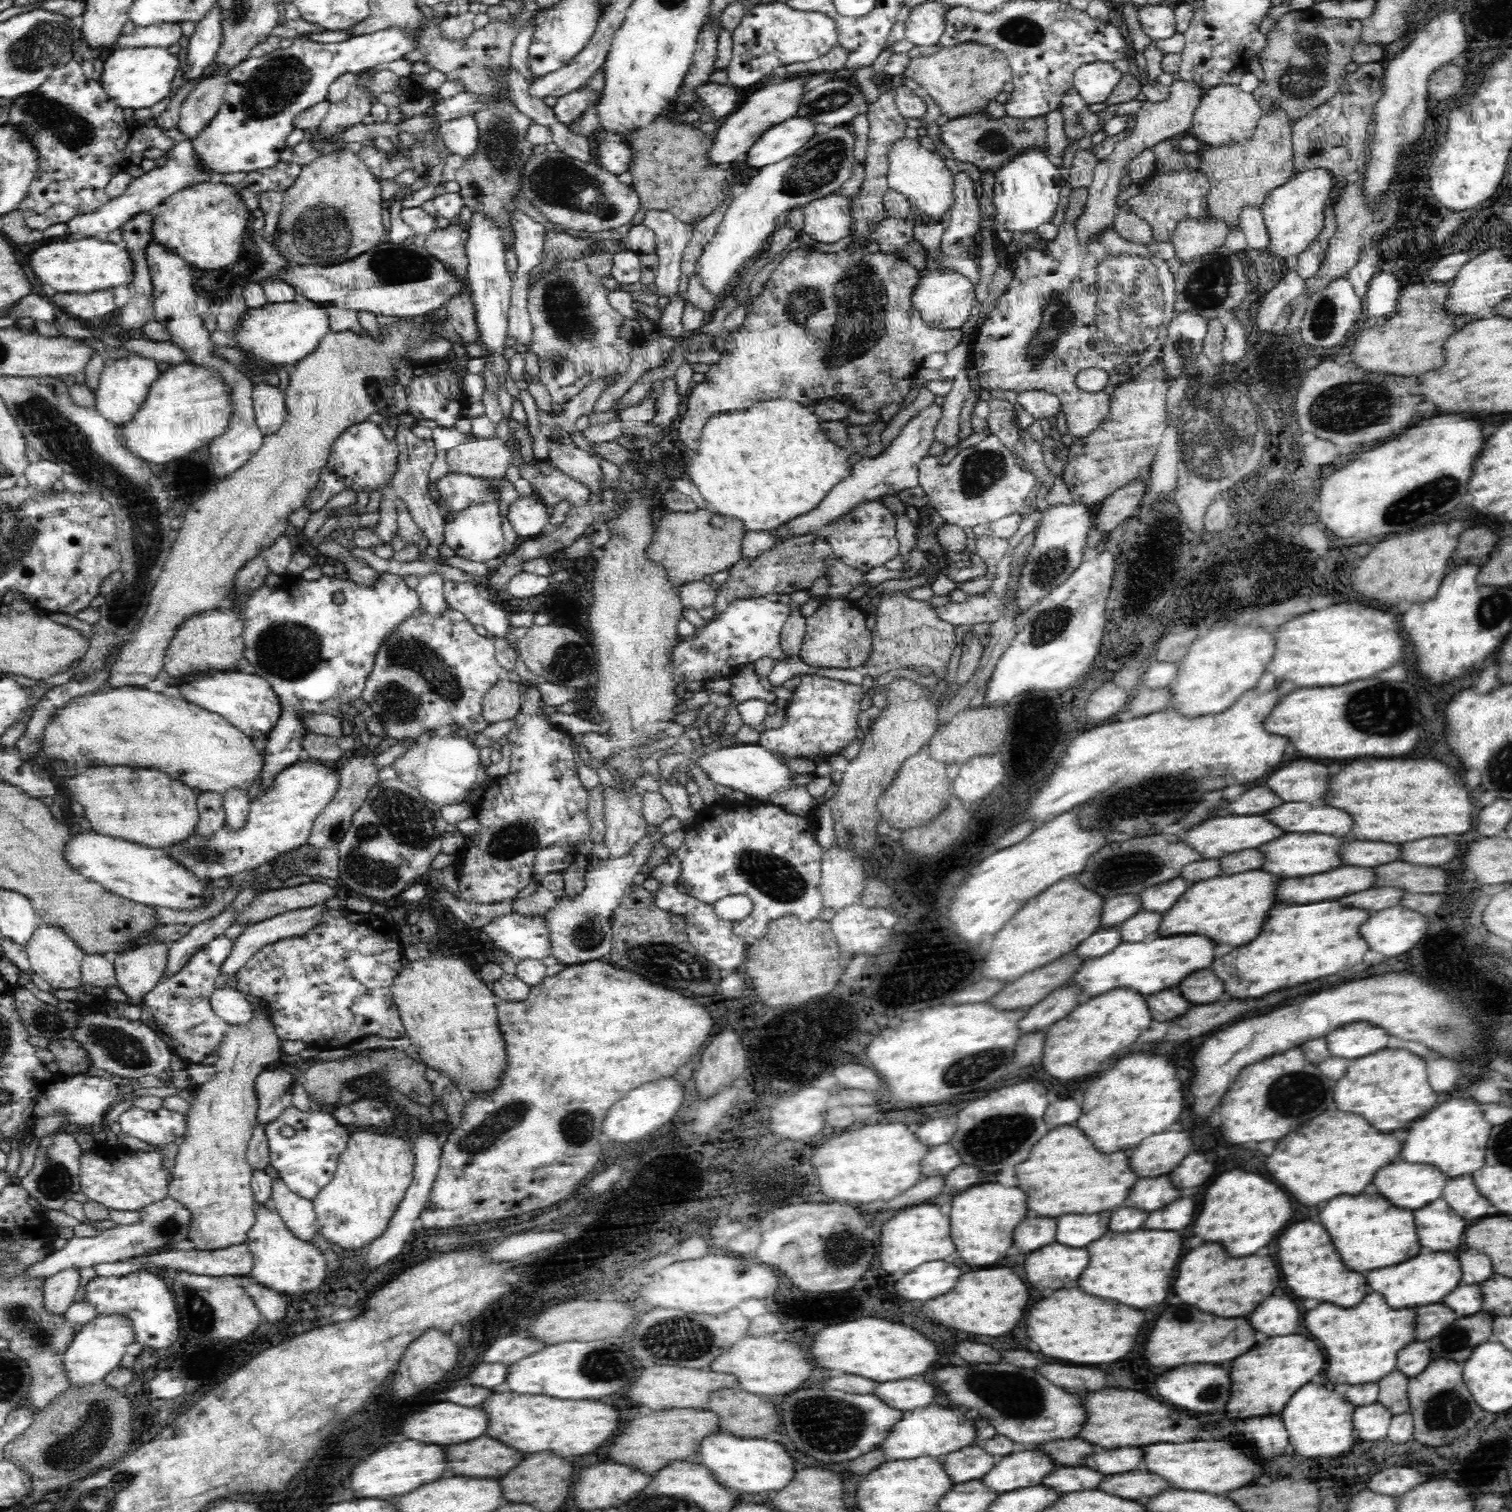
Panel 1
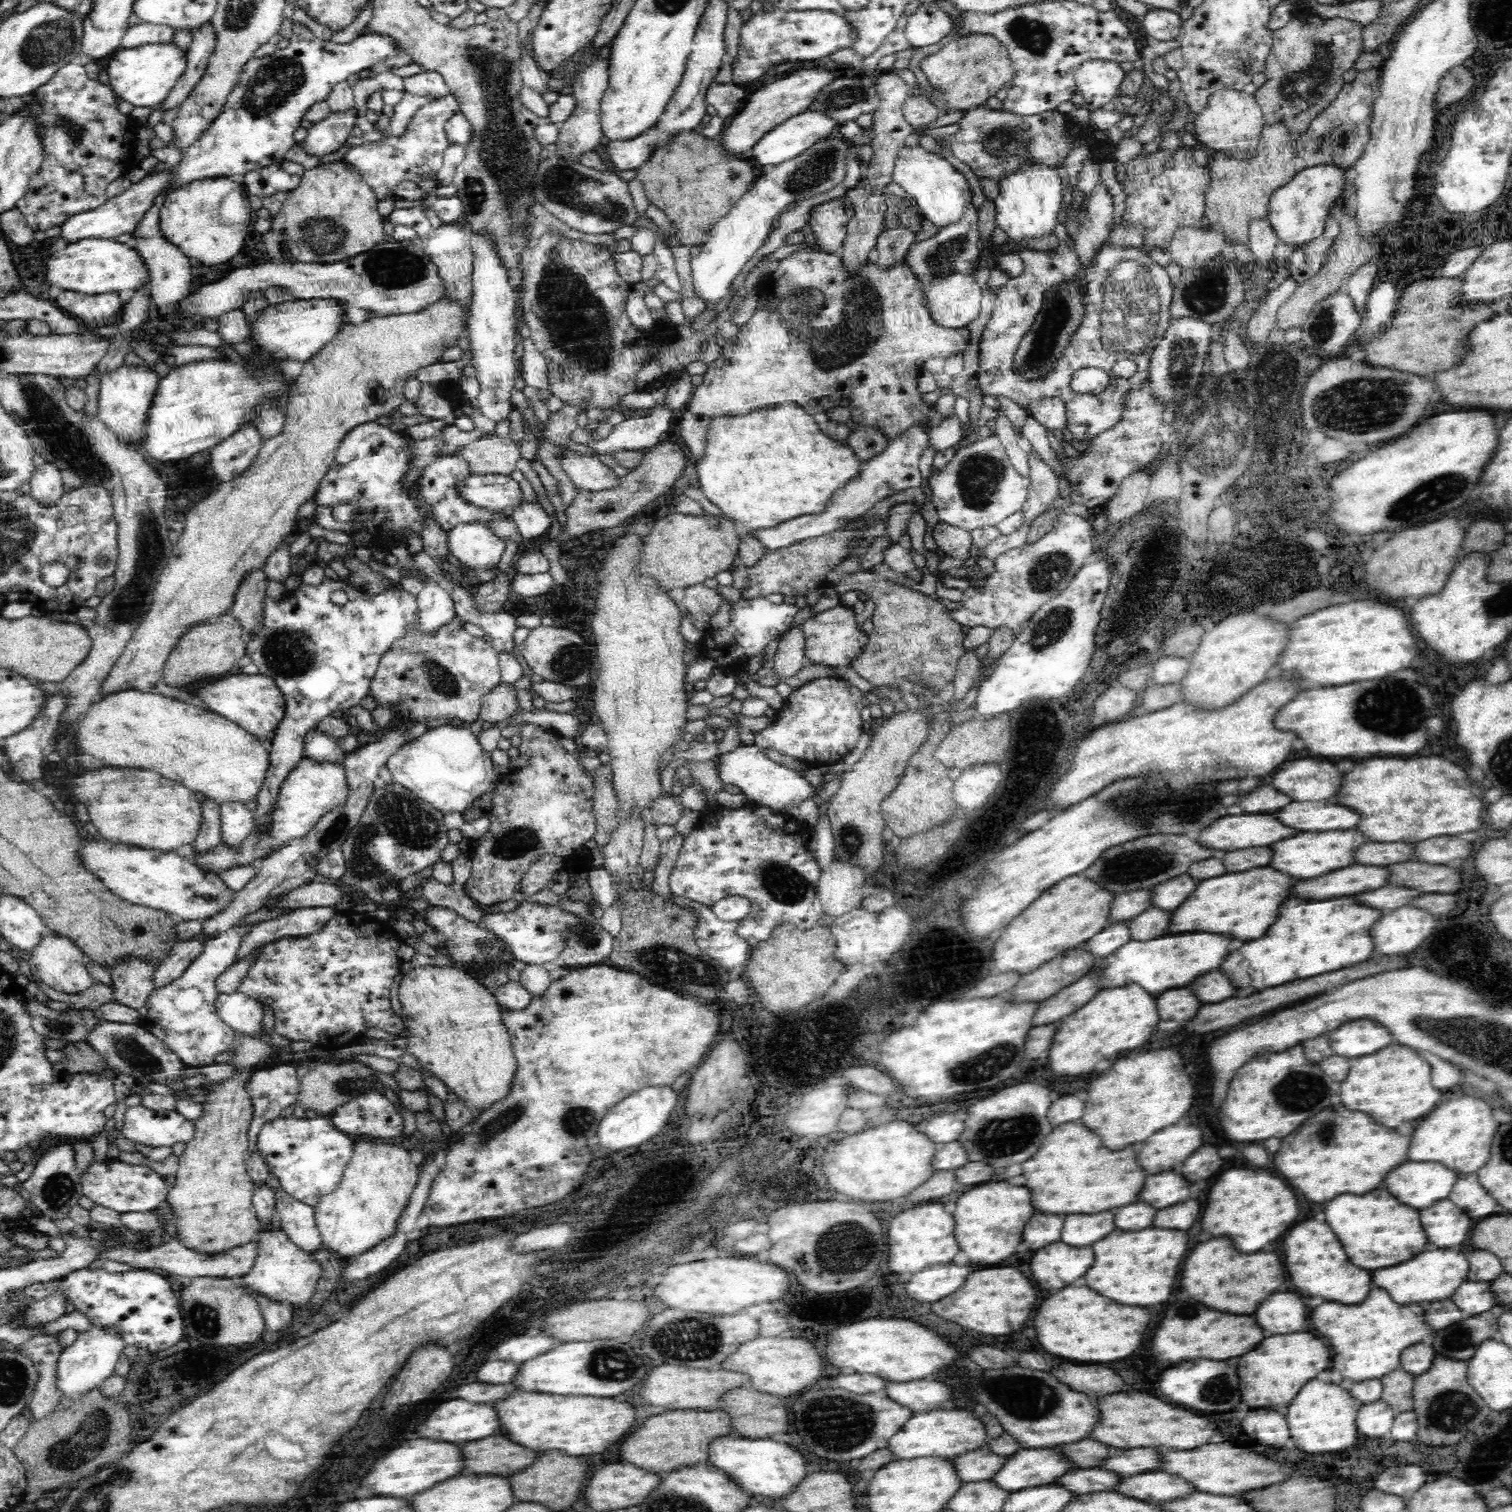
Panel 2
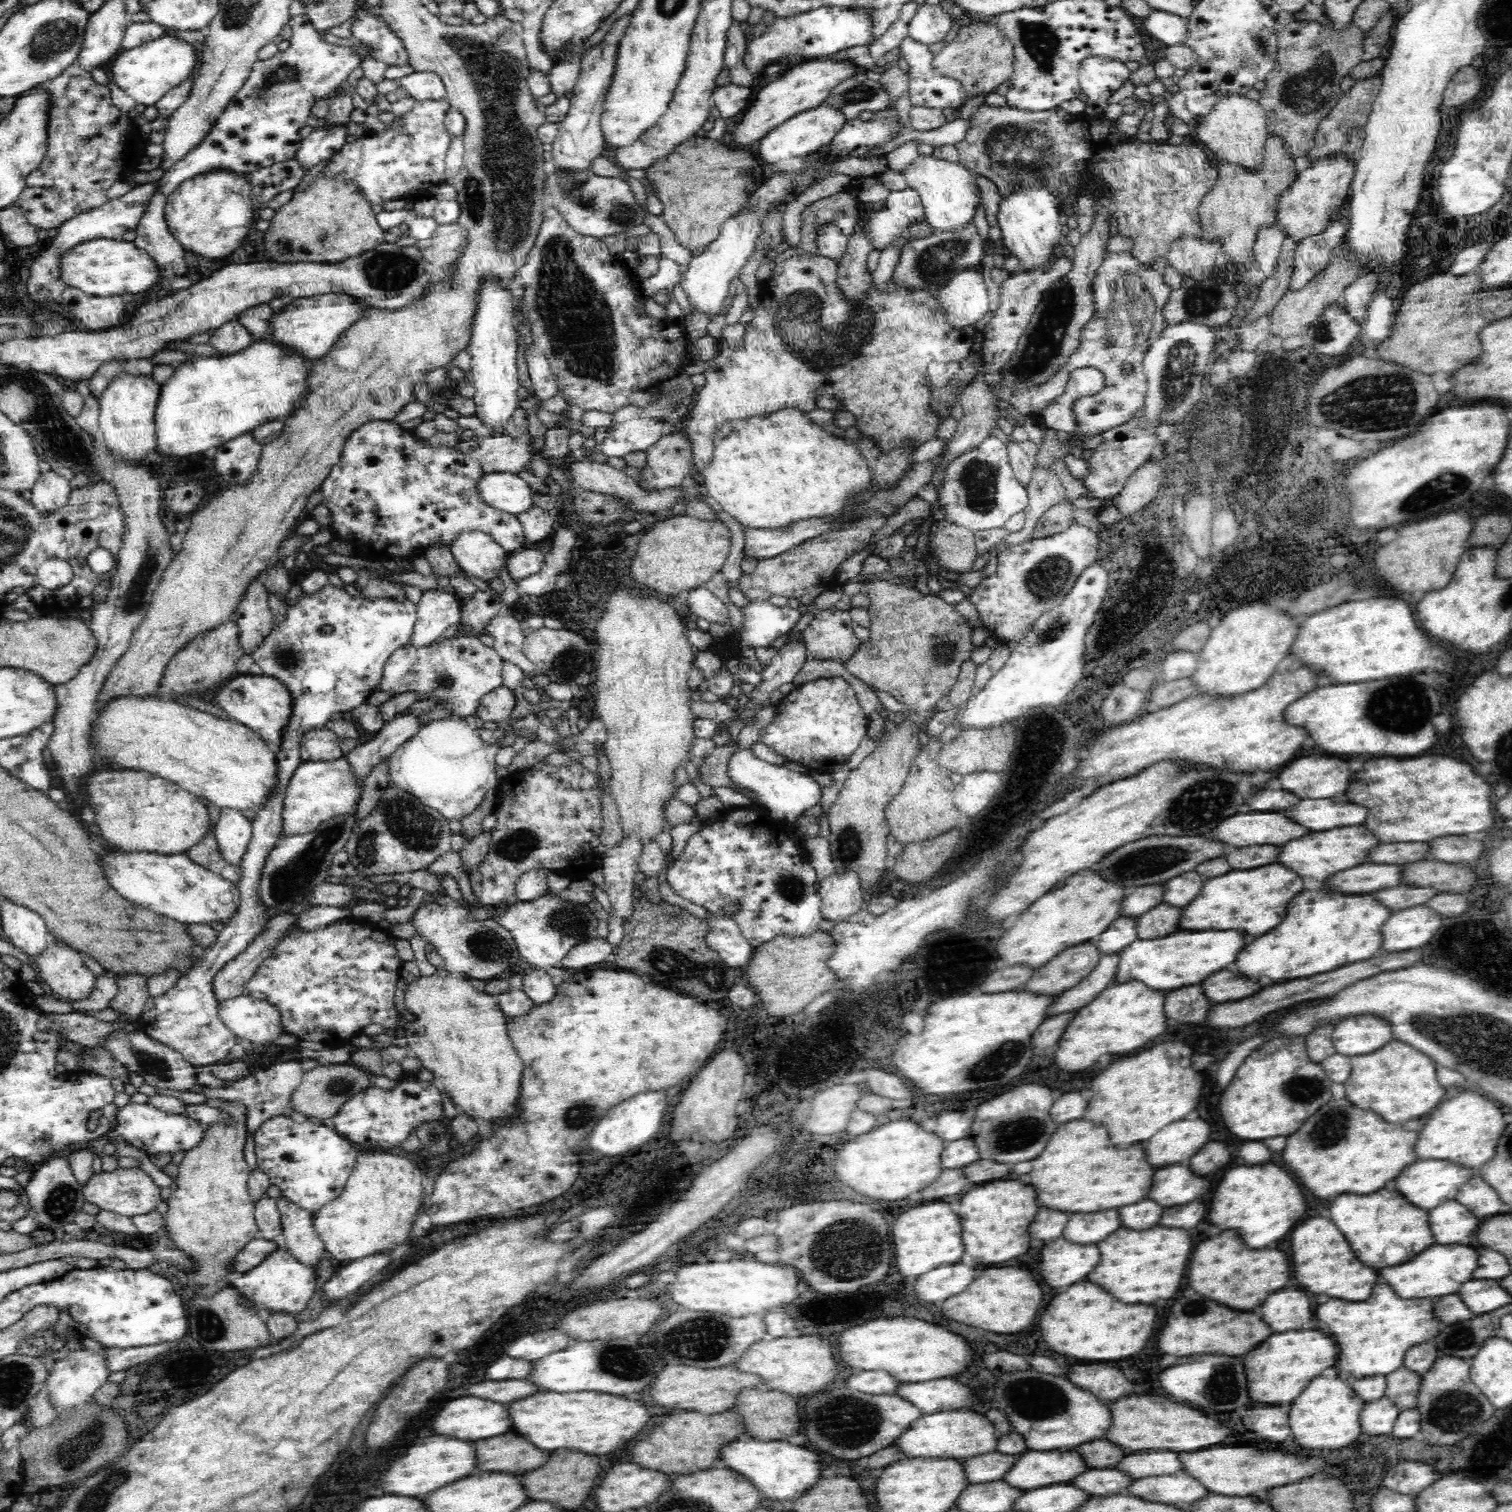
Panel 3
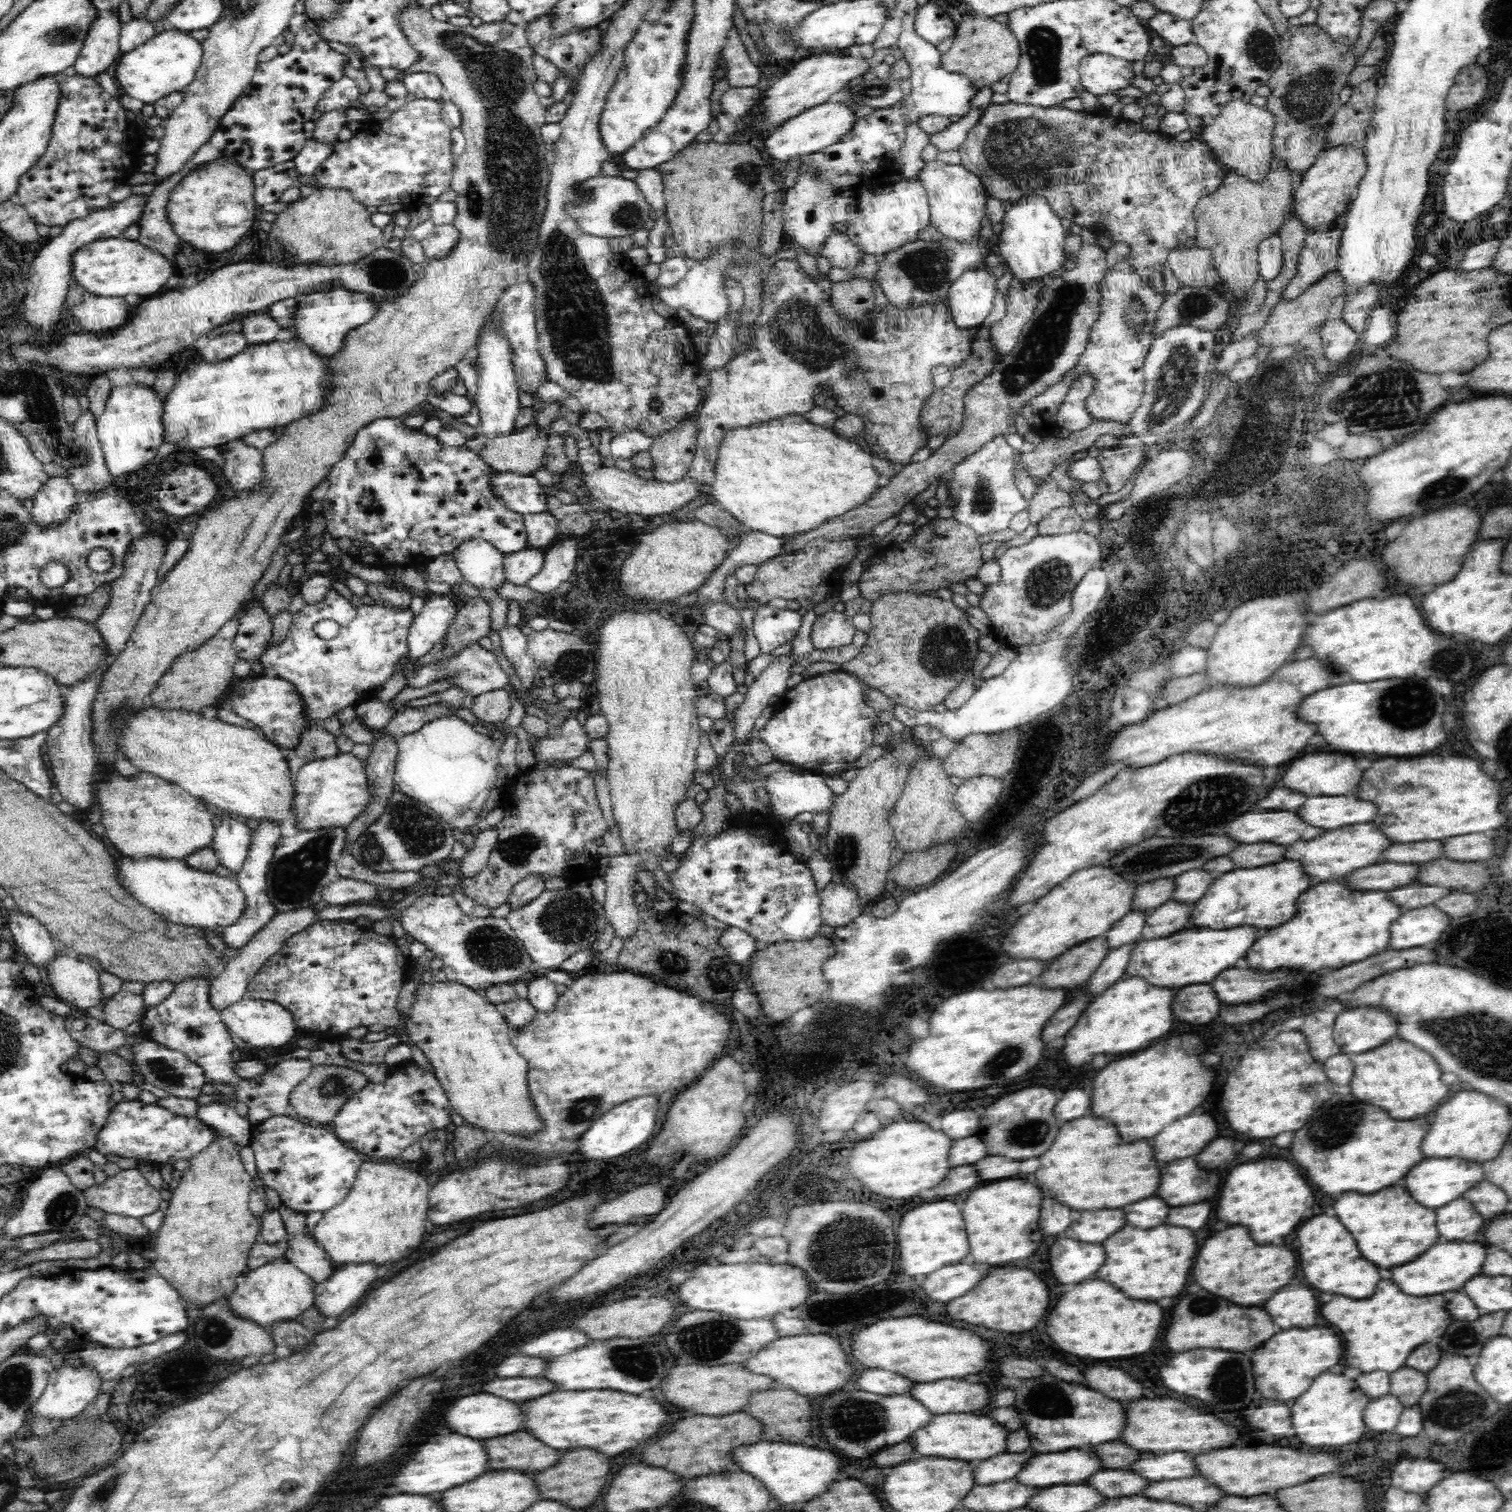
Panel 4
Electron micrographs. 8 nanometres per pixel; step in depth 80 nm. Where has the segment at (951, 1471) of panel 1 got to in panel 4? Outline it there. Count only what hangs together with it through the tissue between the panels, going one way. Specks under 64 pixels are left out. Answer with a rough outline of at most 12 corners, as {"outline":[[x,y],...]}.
{"outline":[[1028,1450],[971,1461],[976,1485],[1014,1480]]}

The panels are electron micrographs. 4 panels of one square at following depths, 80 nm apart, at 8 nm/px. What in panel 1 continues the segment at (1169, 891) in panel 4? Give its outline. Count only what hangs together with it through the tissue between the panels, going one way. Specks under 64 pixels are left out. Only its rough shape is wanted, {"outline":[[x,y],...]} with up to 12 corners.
{"outline":[[1140,893],[1105,899],[1100,926],[1116,927],[1142,909]]}

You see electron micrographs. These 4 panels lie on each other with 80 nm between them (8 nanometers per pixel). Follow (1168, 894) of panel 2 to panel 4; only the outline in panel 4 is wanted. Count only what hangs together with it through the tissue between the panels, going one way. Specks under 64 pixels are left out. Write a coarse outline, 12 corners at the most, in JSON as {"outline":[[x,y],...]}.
{"outline":[[1204,869],[1176,876],[1174,901],[1190,904],[1202,898],[1214,876]]}

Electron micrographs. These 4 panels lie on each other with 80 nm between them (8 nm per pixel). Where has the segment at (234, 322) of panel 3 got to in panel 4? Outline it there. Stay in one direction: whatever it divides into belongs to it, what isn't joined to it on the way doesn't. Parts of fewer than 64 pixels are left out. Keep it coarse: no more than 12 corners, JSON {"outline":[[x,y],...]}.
{"outline":[[242,332],[204,340],[199,360],[218,362],[248,347]]}

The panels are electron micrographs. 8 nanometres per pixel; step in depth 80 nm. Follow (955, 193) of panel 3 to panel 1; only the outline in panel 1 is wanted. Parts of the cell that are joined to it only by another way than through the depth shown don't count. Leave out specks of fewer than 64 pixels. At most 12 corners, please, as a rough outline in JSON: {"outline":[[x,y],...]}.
{"outline":[[919,139],[887,146],[886,180],[919,210],[944,218],[954,172]]}

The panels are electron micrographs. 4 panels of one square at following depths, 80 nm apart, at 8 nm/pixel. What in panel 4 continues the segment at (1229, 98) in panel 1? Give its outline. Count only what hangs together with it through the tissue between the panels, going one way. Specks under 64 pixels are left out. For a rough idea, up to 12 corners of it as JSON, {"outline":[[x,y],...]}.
{"outline":[[1227,101],[1197,137],[1215,160],[1263,180],[1274,154],[1274,116]]}

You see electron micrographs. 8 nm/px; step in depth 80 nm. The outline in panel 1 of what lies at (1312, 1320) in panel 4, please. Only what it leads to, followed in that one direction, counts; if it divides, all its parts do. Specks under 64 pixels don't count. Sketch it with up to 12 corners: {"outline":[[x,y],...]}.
{"outline":[[1290,1296],[1266,1298],[1250,1316],[1258,1336],[1288,1336],[1302,1326]]}

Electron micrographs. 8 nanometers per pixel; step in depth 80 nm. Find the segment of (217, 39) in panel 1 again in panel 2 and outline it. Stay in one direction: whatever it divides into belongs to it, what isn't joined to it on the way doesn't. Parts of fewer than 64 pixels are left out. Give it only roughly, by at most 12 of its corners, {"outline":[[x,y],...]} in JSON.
{"outline":[[211,22],[191,29],[183,76],[161,102],[179,107],[204,76],[215,49]]}

